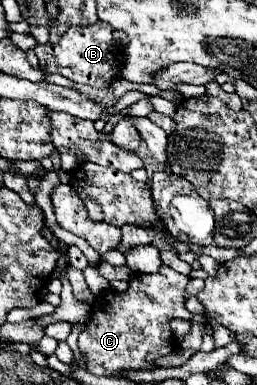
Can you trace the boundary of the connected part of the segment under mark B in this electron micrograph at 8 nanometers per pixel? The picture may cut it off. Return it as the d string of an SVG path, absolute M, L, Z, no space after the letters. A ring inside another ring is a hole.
M97 21L95 25L87 27L69 27L59 43L45 43L33 47L33 53L37 55L41 69L47 73L59 73L75 83L85 83L97 89L105 89L113 79L121 77L121 63L123 63L123 49L113 43L111 37L111 25L103 25L103 21Z

